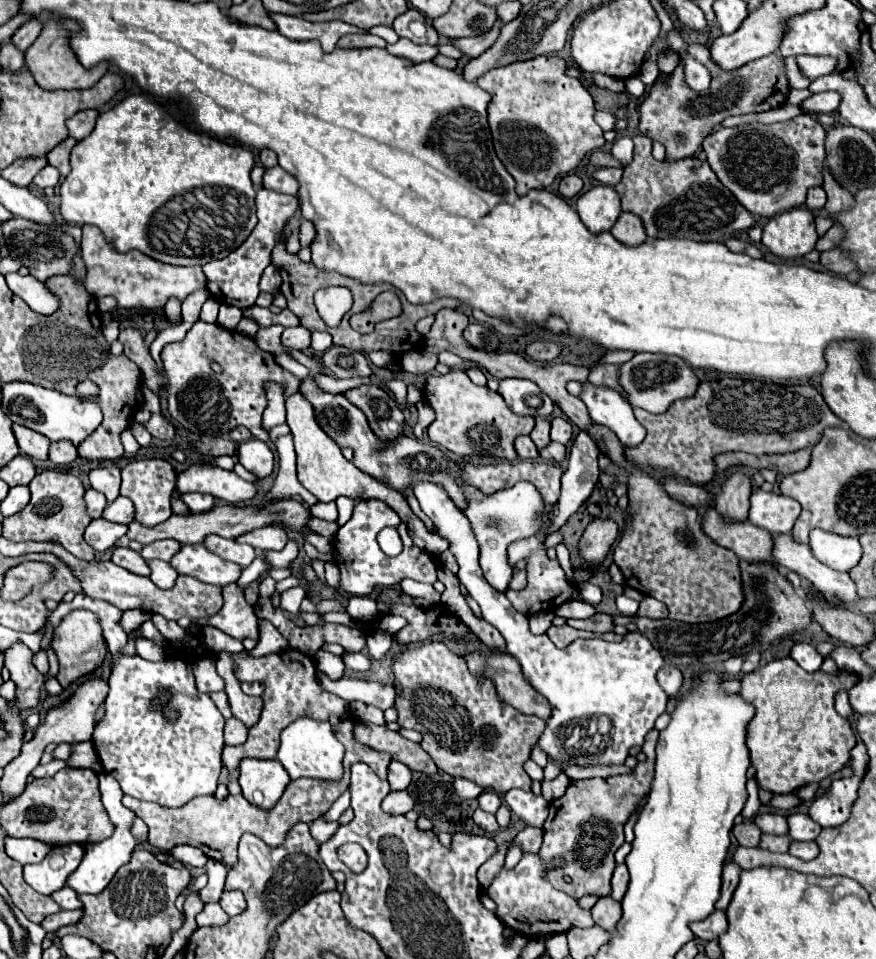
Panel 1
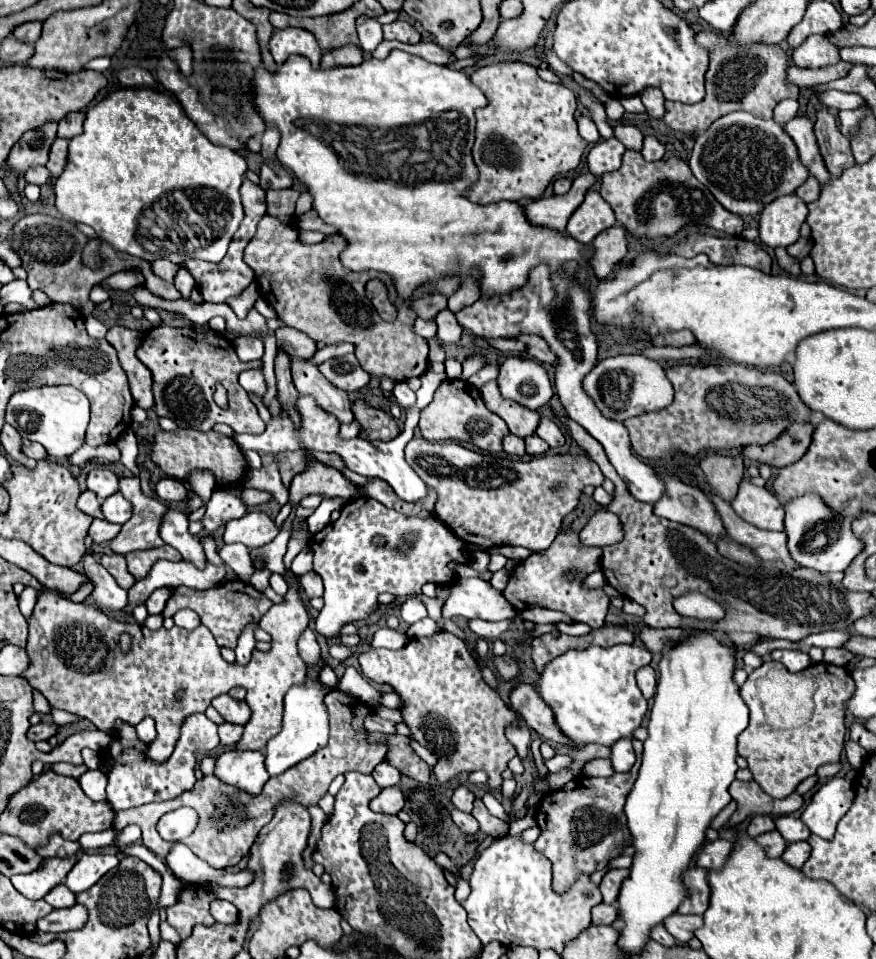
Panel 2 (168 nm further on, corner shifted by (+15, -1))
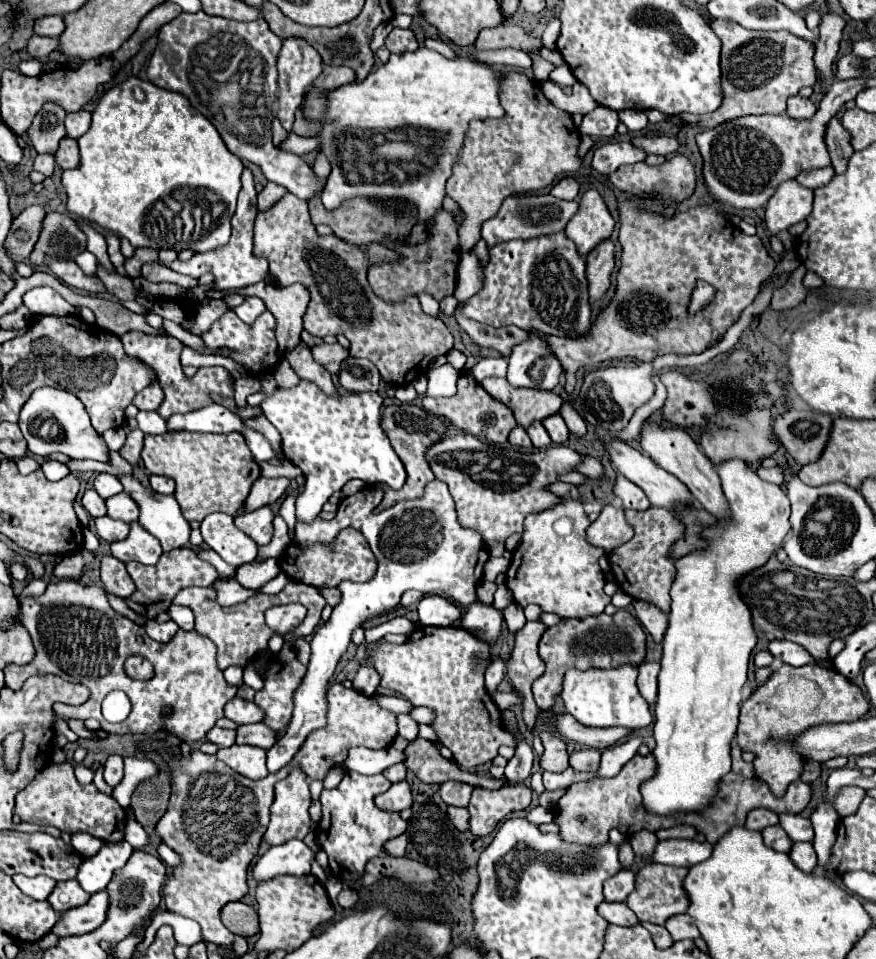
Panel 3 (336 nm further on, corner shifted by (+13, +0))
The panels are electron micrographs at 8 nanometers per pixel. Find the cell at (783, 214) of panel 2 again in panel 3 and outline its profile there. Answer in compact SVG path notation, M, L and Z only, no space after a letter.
M788 180L778 186L764 210L764 222L770 234L776 236L778 232L806 220L812 212L812 198L814 194L808 188L802 188L796 180Z

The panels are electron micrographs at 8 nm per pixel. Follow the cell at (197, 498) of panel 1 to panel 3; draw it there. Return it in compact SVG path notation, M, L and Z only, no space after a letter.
M150 476L150 486L158 494L174 494L174 490L176 490L174 480L170 480L166 476Z

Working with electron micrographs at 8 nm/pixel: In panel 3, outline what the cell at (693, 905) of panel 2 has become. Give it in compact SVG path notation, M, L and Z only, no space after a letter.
M648 862L638 870L636 876L636 888L628 896L628 906L638 916L640 922L652 922L652 924L664 924L670 916L684 914L690 906L690 896L684 890L684 878L688 874L688 868L668 866L668 864L656 864Z

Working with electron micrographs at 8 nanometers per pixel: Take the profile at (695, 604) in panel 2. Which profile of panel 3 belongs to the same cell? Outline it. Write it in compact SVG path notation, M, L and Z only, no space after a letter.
M726 460L722 462L718 468L720 480L722 480L722 490L724 496L728 498L730 504L730 516L732 522L718 522L718 526L712 526L704 532L704 538L708 538L708 548L706 550L696 550L688 556L682 556L676 560L676 580L672 584L670 596L672 596L672 610L668 616L668 630L664 634L662 640L662 668L660 668L660 676L658 676L658 698L656 698L656 708L654 708L654 740L656 746L652 750L652 756L656 760L656 770L654 776L648 778L646 782L642 782L642 806L646 808L648 814L656 814L656 816L670 816L676 818L678 814L690 814L690 812L704 812L706 808L710 808L712 800L716 798L718 790L720 790L720 782L722 778L730 772L730 764L732 764L732 756L730 756L730 744L736 736L736 728L738 728L738 720L740 720L740 704L742 704L742 686L746 682L746 672L748 672L748 660L750 660L750 652L756 646L756 632L752 628L752 616L750 610L746 608L746 604L742 604L742 598L738 596L738 590L734 588L734 580L738 580L738 576L742 576L742 572L750 572L750 568L760 568L762 564L766 564L766 560L772 556L772 552L782 544L782 540L786 538L786 534L790 532L790 502L786 498L786 494L782 492L780 486L764 482L756 476L756 472L744 464L742 460Z

